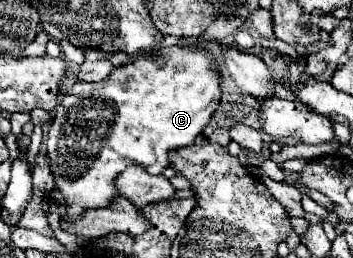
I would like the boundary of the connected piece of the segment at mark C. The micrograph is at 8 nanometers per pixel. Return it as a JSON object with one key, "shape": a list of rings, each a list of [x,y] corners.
{"shape":[[[163,48],[157,54],[137,56],[131,64],[115,68],[101,82],[77,80],[61,94],[47,134],[49,162],[57,190],[63,196],[65,220],[77,220],[85,210],[105,208],[117,198],[115,178],[129,166],[141,166],[149,174],[163,174],[171,166],[169,154],[181,146],[191,146],[205,130],[211,114],[217,110],[221,98],[221,78],[213,58],[203,50],[191,48]]]}

